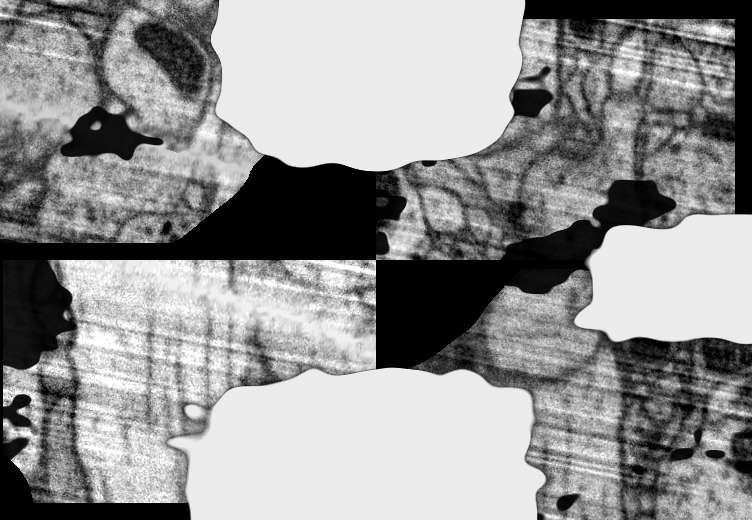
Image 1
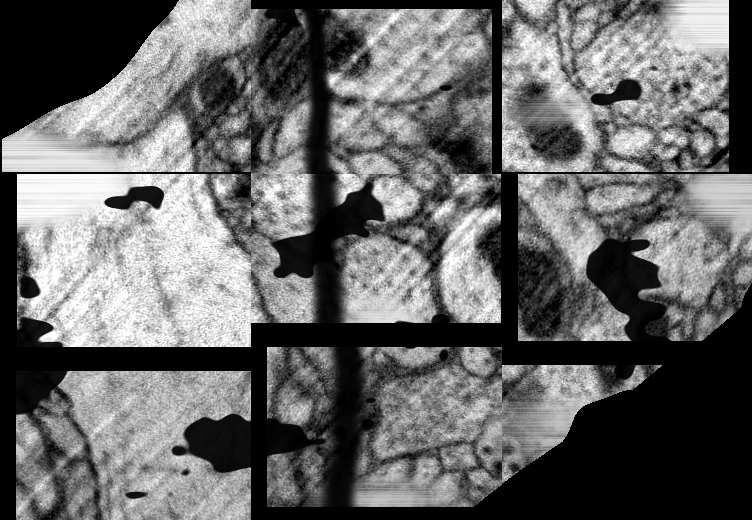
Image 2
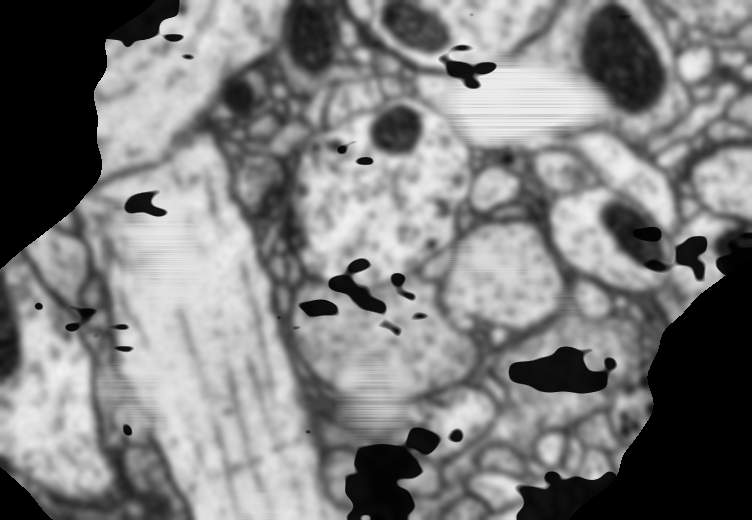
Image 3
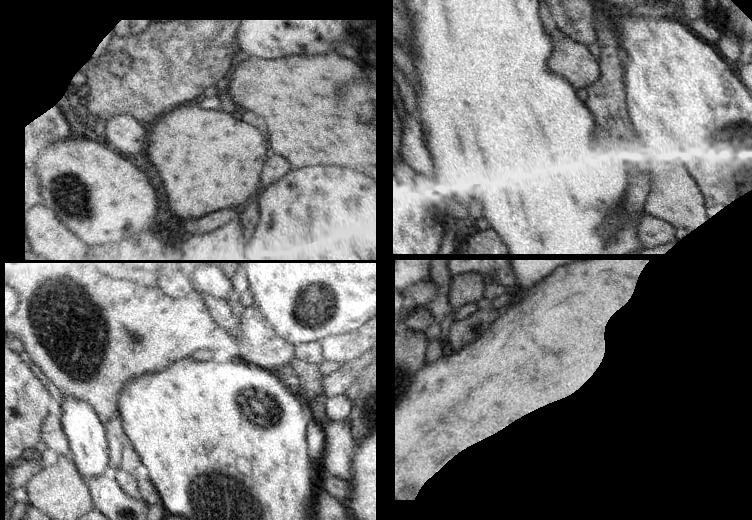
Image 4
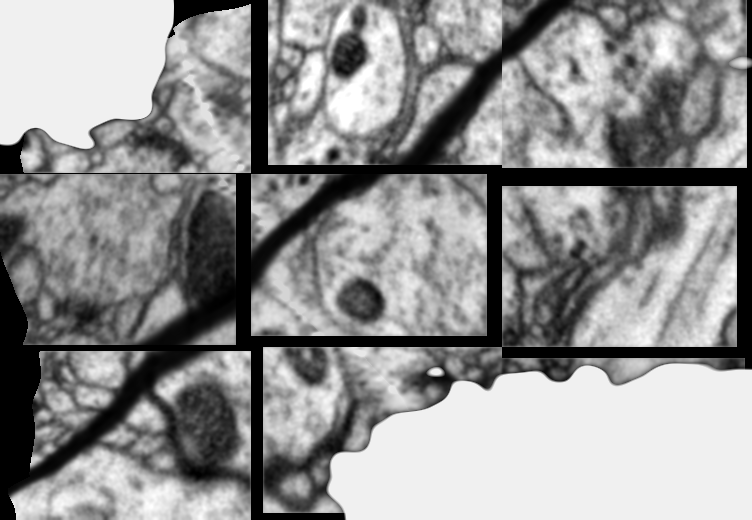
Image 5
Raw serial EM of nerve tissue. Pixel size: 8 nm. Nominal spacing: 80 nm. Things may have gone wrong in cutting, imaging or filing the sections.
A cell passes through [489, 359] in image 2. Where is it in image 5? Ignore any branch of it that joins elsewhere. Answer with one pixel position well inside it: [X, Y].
[427, 41]

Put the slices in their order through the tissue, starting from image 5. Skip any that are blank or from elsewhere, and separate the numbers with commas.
5, 4, 3, 2, 1

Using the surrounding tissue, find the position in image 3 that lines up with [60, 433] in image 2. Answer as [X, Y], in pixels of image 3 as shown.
[145, 467]

